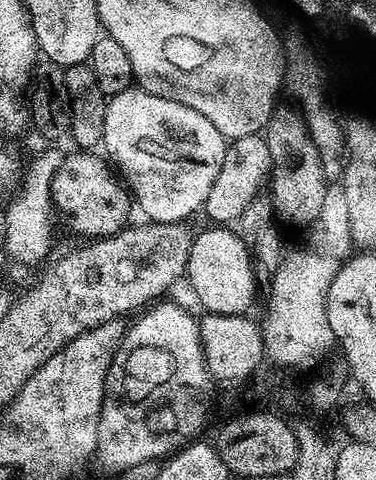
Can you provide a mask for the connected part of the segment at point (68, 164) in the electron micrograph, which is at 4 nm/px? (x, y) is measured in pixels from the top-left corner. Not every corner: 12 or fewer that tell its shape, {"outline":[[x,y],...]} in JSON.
{"outline":[[94,152],[63,160],[51,200],[86,240],[131,221],[127,187]]}

